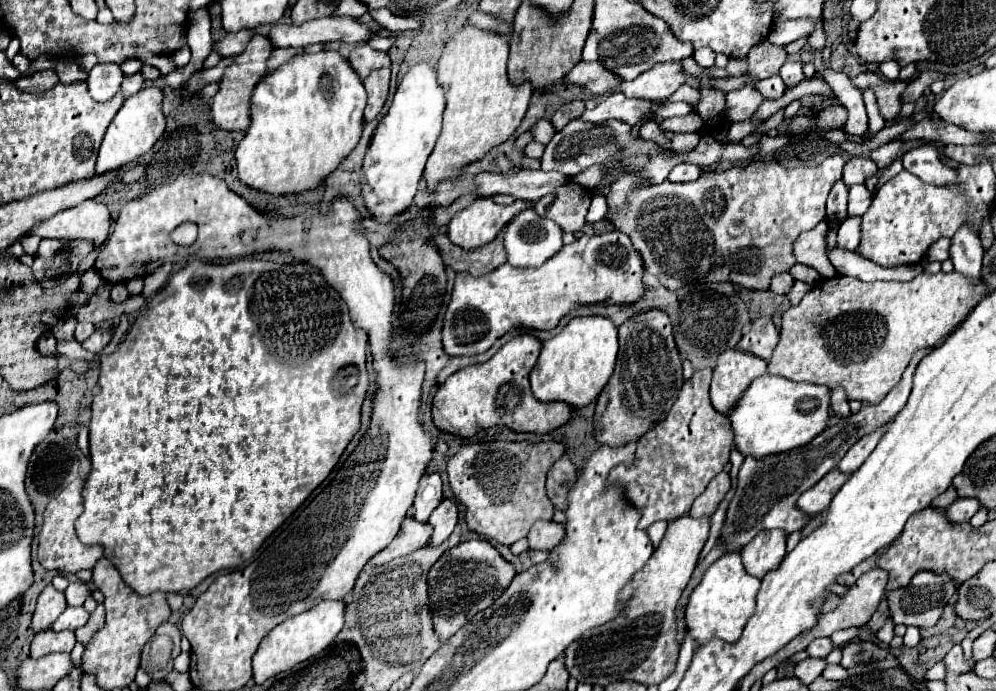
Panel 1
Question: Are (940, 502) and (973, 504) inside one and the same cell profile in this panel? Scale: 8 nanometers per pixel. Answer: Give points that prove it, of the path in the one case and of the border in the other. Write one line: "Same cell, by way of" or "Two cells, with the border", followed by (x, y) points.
Two cells, with the border (945, 512), (946, 508), (949, 507), (951, 503), (954, 503), (958, 498)

